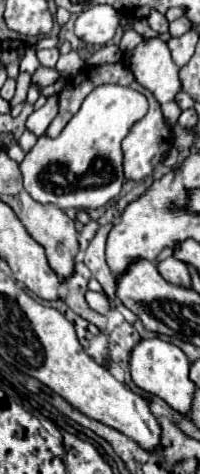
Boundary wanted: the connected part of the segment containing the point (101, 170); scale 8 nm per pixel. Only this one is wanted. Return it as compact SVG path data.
M111 83L95 87L85 97L81 109L71 117L71 121L59 133L59 137L51 139L47 135L41 135L37 139L35 147L21 161L23 185L29 191L29 195L39 203L53 203L63 211L67 211L67 209L99 209L107 201L117 197L121 191L121 185L125 181L121 141L129 133L133 121L139 121L145 115L145 109L147 109L145 95L131 87L111 85Z

